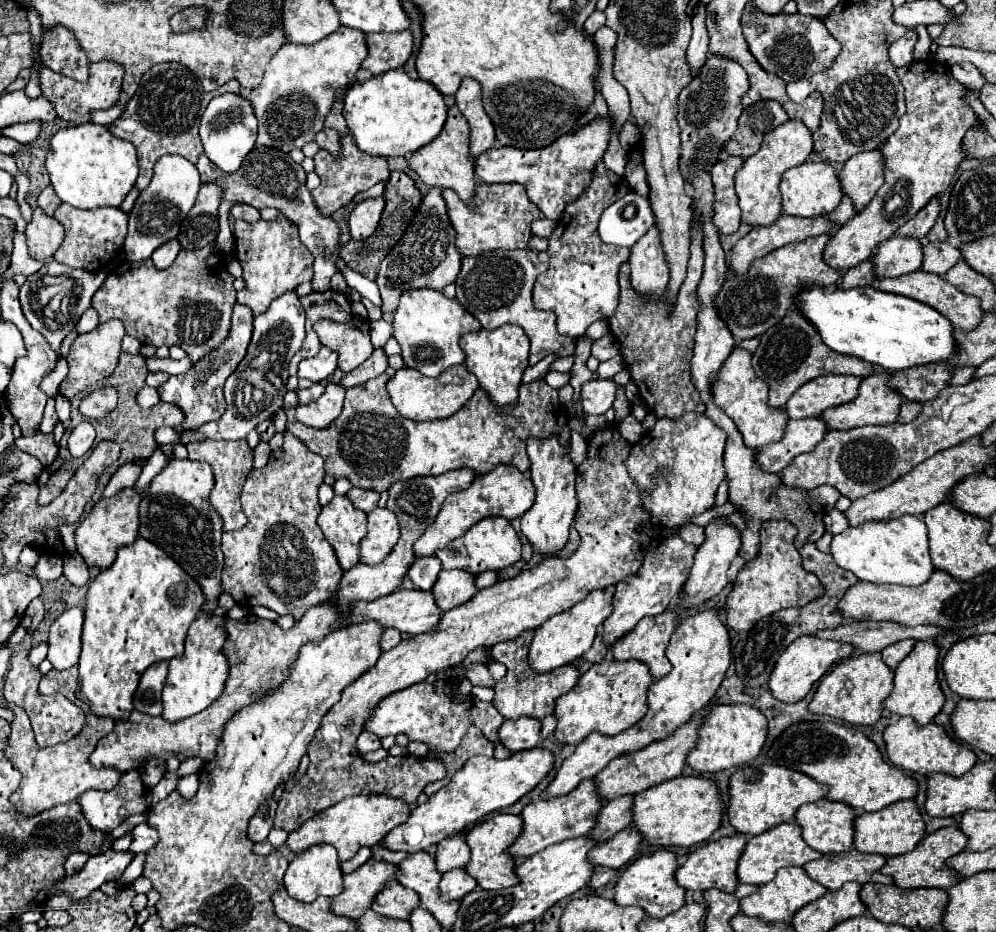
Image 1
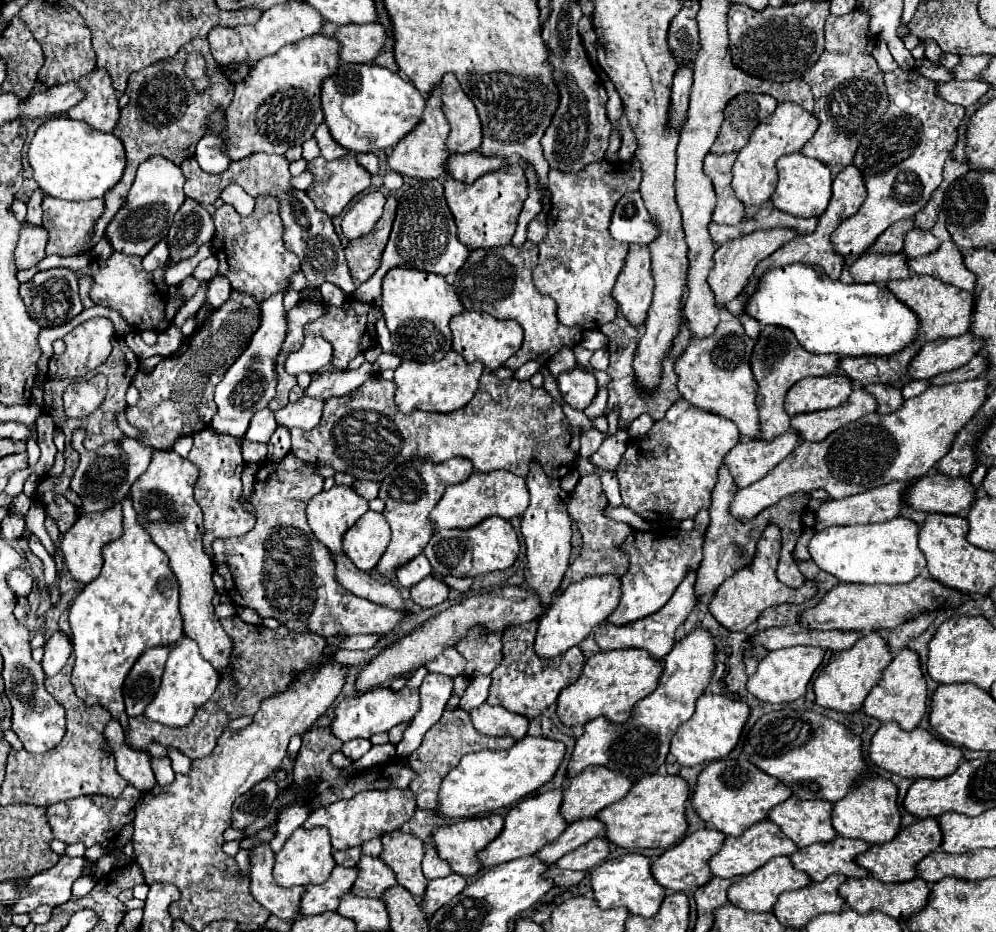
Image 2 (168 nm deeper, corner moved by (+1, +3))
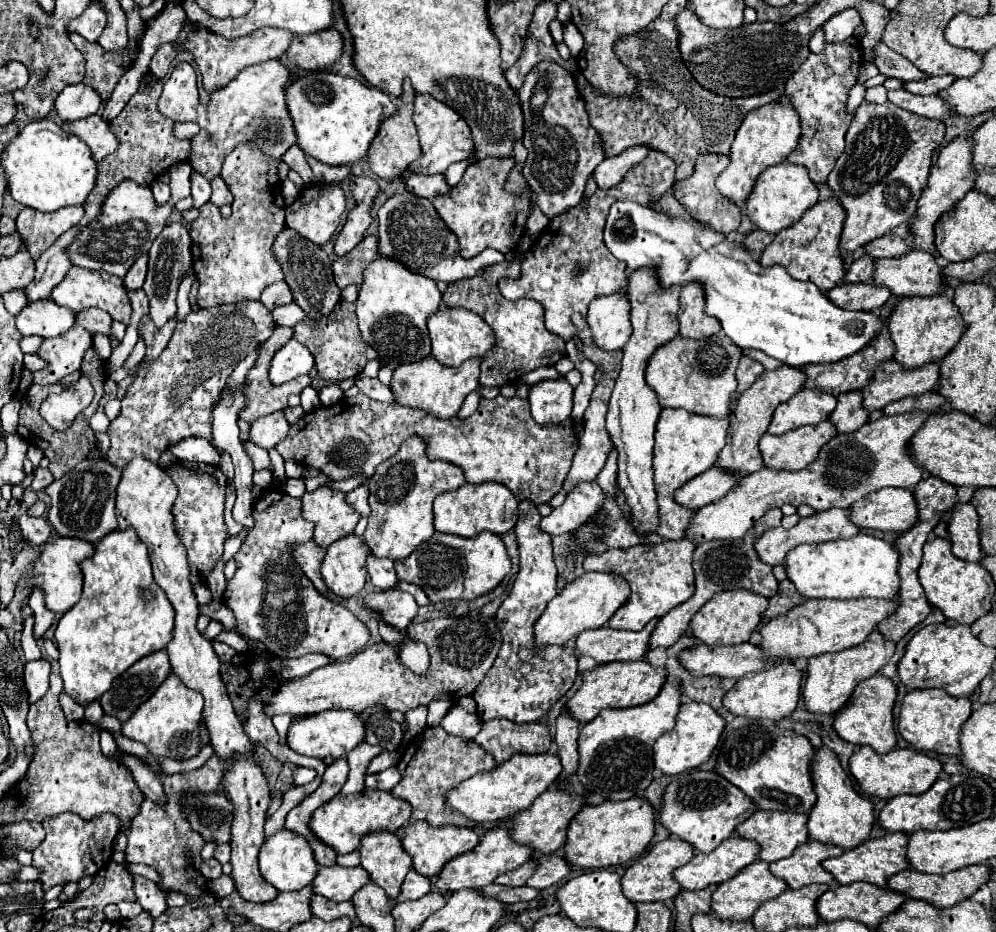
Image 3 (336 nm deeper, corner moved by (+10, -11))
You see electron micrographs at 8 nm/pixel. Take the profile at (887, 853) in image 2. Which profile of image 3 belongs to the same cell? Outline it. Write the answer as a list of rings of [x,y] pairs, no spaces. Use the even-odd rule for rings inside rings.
[[[892,832],[886,834],[884,838],[872,838],[866,840],[862,846],[854,850],[846,850],[838,858],[828,858],[824,860],[824,868],[840,882],[840,884],[852,884],[852,882],[870,882],[874,886],[886,888],[888,878],[894,876],[896,872],[902,872],[910,868],[910,862],[906,858],[906,848],[908,848],[908,836],[902,832]]]

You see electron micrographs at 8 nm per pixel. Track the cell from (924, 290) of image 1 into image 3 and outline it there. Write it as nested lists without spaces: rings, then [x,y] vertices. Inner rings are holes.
[[[948,294],[930,298],[902,298],[888,318],[888,330],[896,344],[894,360],[906,368],[918,368],[928,362],[942,360],[958,344],[964,328],[964,320]]]

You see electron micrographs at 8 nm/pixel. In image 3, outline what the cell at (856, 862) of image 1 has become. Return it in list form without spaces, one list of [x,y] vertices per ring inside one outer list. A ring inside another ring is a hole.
[[[810,840],[804,846],[800,846],[790,858],[782,858],[778,862],[770,864],[770,872],[778,878],[782,878],[790,888],[798,890],[808,884],[828,884],[828,886],[838,886],[836,878],[824,870],[822,862],[828,858],[840,856],[844,850],[838,846],[826,846],[822,842]]]

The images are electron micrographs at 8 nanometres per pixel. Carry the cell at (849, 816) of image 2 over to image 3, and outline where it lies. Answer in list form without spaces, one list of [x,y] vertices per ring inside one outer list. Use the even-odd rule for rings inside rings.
[[[824,746],[816,750],[812,762],[812,778],[814,778],[814,790],[818,794],[818,802],[814,804],[808,818],[810,838],[832,846],[840,846],[844,850],[852,850],[860,846],[864,840],[868,840],[874,824],[874,802],[852,786],[850,776],[842,770],[832,750]]]

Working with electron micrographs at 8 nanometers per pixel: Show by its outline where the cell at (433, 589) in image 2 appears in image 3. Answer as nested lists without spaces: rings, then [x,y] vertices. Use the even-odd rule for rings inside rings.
[[[388,590],[388,592],[376,592],[366,596],[364,604],[372,610],[380,612],[380,618],[388,622],[390,626],[406,628],[410,626],[412,618],[418,614],[418,604],[412,594],[402,590]]]

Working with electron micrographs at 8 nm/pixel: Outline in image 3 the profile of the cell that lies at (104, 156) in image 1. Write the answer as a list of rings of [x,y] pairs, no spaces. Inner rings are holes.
[[[52,120],[28,122],[24,130],[6,146],[2,154],[2,166],[8,174],[8,190],[12,198],[40,212],[54,212],[64,206],[84,206],[98,178],[98,162],[92,158],[92,152],[88,150],[88,146],[84,146],[84,142],[72,134],[64,134],[64,130]]]

